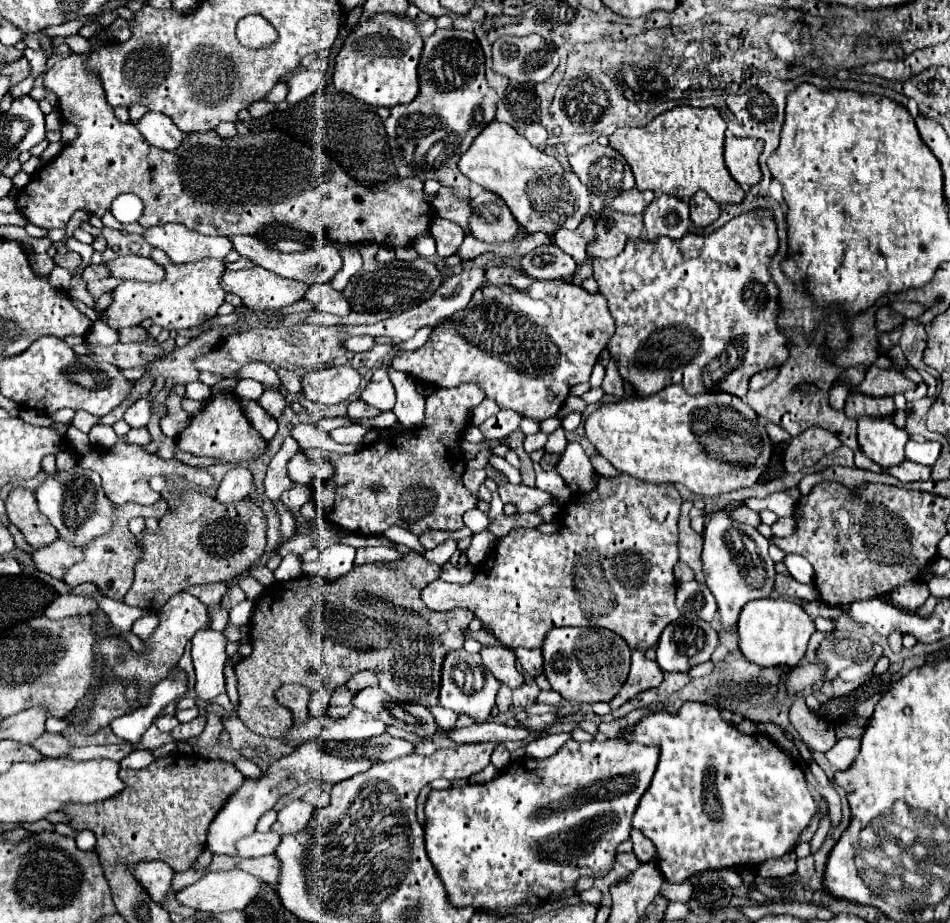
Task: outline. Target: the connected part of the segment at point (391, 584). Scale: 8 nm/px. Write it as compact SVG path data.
M409 552L393 562L353 566L345 576L335 580L299 576L267 586L255 600L255 610L249 622L249 644L253 646L253 652L247 658L241 658L235 666L239 680L237 716L259 736L283 738L291 728L291 710L277 702L277 688L283 684L303 684L311 692L319 688L333 692L337 686L345 686L353 674L363 670L375 672L381 690L389 692L389 696L397 702L421 704L427 708L437 706L443 660L449 652L463 648L463 642L467 640L465 632L469 622L475 618L469 610L437 612L425 606L421 592L429 582L439 580L439 574L439 564L429 562L417 552Z

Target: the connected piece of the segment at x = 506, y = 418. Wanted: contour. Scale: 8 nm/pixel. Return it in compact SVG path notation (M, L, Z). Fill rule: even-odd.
M499 410L497 416L487 418L487 420L479 426L479 430L481 430L481 434L483 434L487 440L495 438L495 440L503 442L513 430L519 428L519 422L521 422L521 418L519 418L515 412Z

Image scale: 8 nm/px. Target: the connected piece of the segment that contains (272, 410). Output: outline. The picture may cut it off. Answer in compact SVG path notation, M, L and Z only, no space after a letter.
M265 390L263 392L263 408L267 414L271 414L273 418L279 418L285 410L285 398L279 392L273 390Z

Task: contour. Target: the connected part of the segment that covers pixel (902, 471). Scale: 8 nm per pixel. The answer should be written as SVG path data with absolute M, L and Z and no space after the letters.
M905 460L905 464L899 464L897 468L887 470L891 476L895 476L899 482L917 482L917 480L931 480L931 468L923 464L915 464Z

